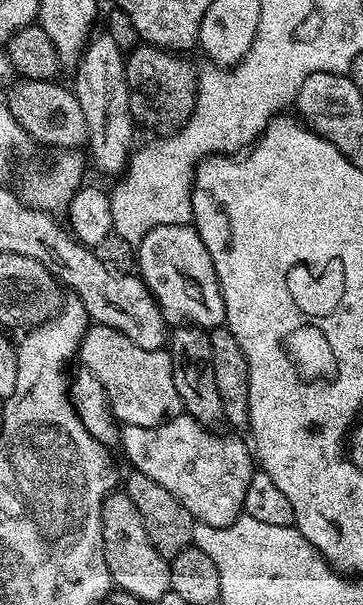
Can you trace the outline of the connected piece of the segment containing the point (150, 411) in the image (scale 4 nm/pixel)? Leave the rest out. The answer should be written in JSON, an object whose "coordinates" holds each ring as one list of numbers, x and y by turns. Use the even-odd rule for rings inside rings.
{"coordinates":[[90,325,81,337,79,362,103,384,113,417,126,426,158,426,182,413,179,394,172,376,172,356,168,349,139,348,123,332,106,326]]}

